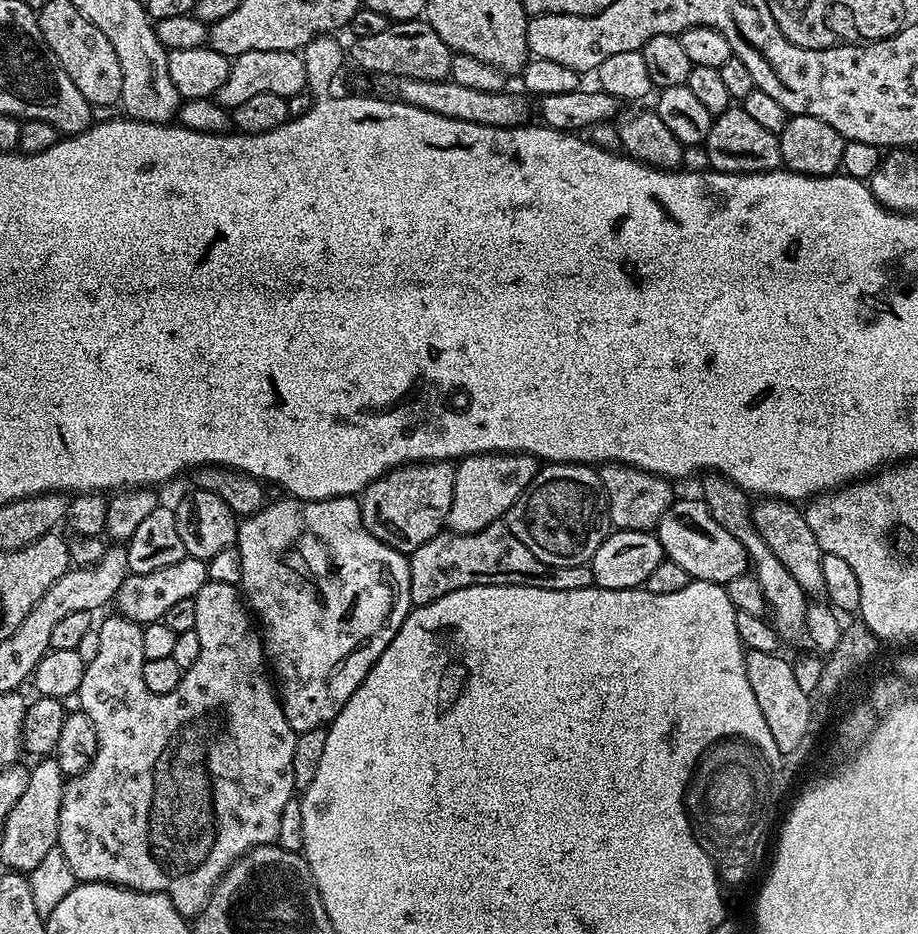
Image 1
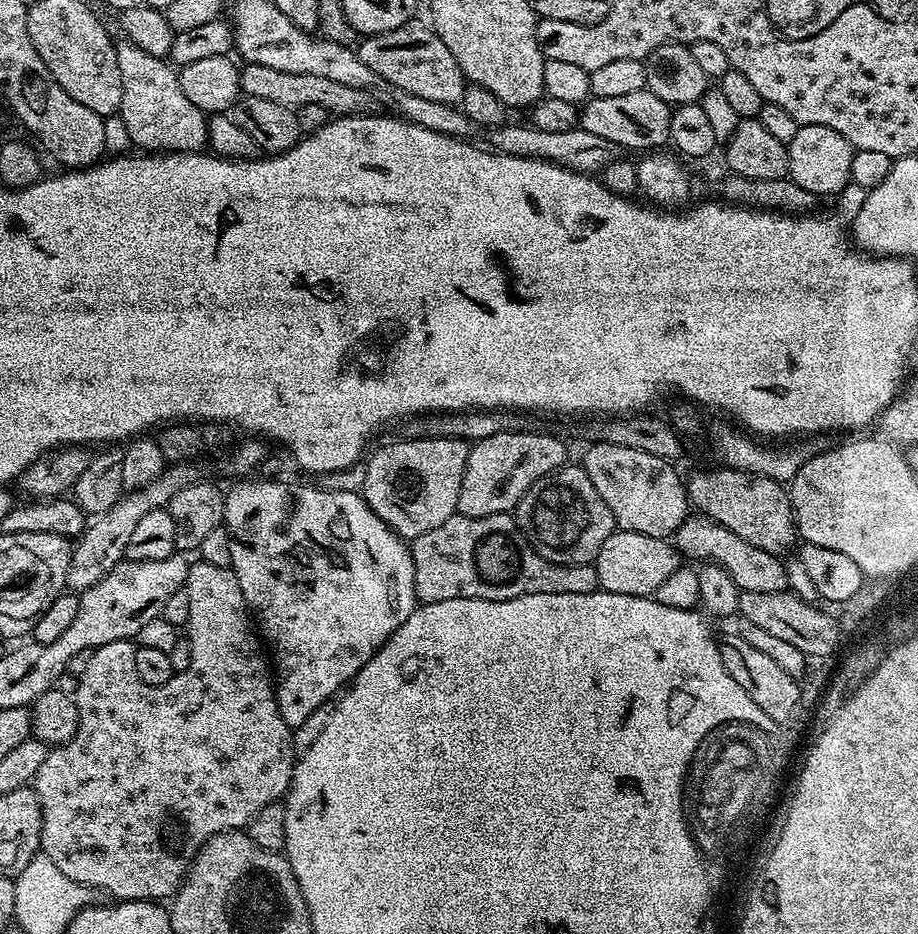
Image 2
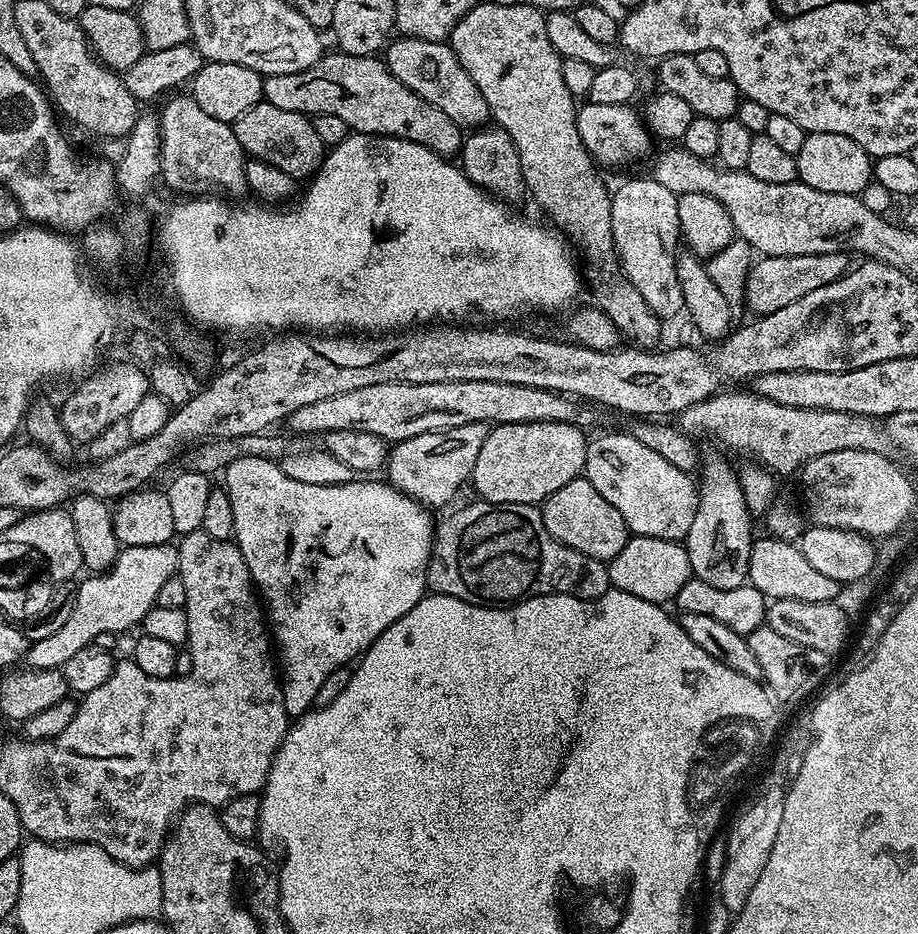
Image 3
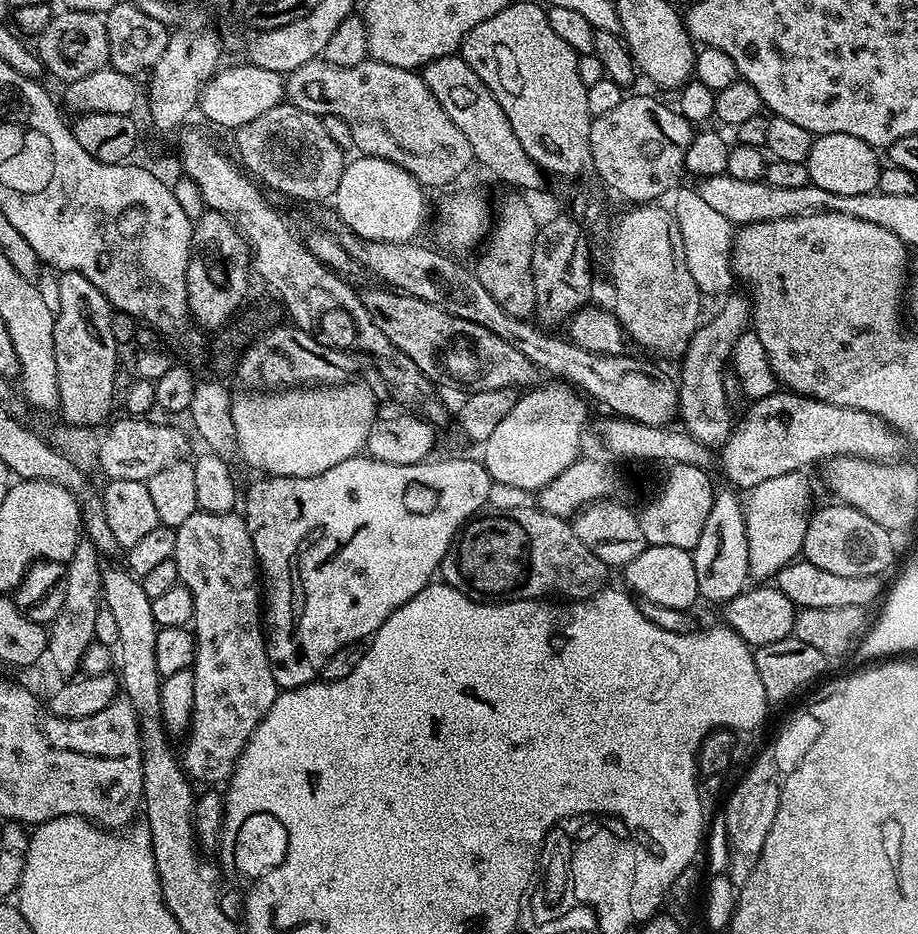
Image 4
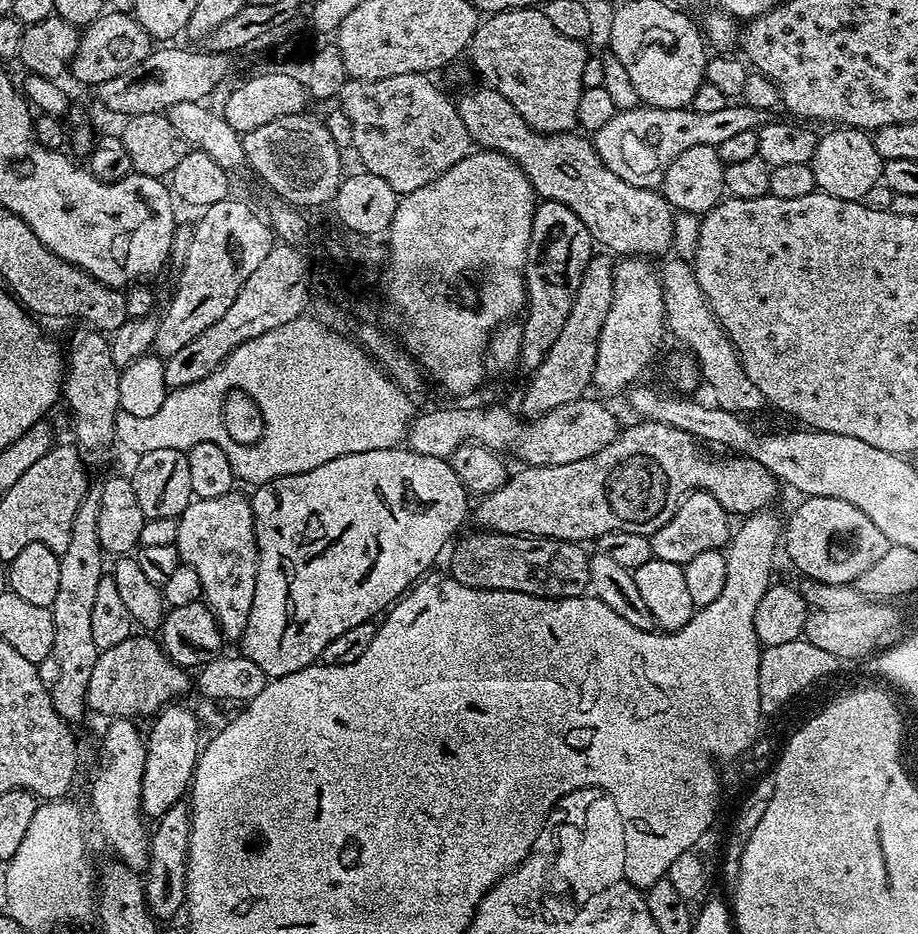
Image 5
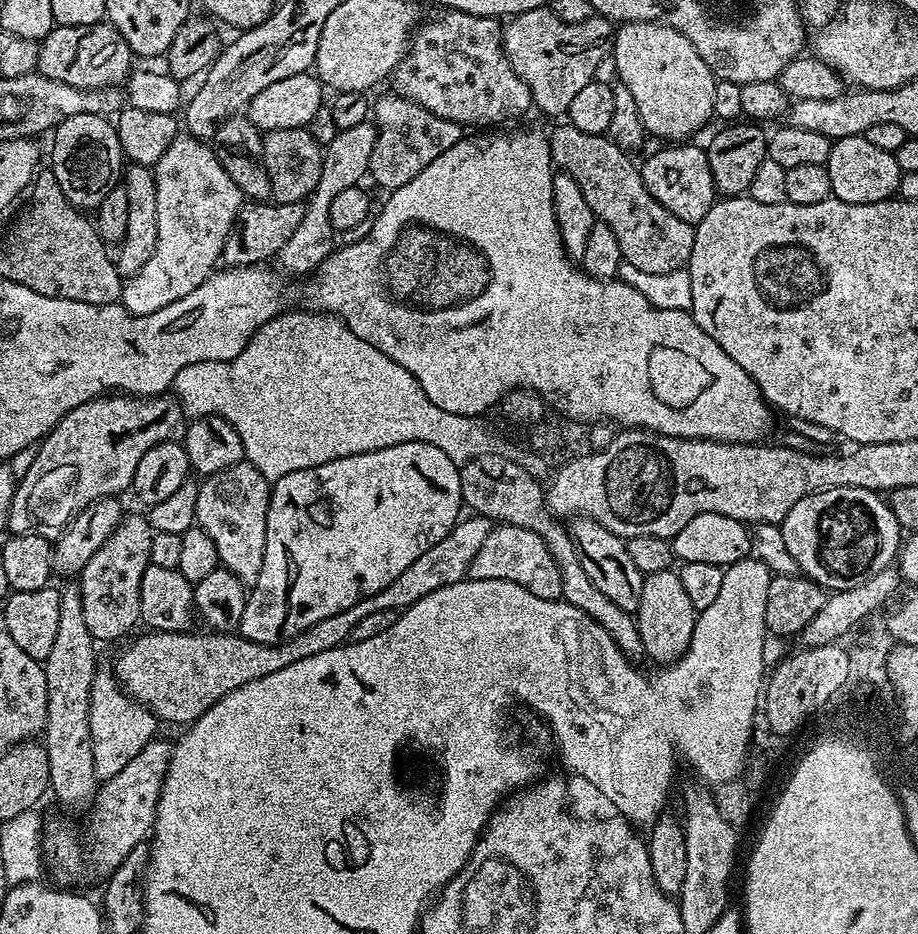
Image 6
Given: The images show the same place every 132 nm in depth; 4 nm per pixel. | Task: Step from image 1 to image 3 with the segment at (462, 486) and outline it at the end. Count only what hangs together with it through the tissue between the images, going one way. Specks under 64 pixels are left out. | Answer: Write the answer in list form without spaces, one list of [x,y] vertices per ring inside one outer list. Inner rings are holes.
[[[522,422],[521,424],[498,424],[489,431],[486,442],[482,442],[482,450],[478,454],[478,462],[474,462],[474,470],[470,477],[471,487],[476,487],[476,496],[481,500],[490,502],[491,504],[534,504],[543,505],[546,498],[550,498],[550,494],[554,494],[554,490],[562,490],[562,486],[566,486],[566,482],[581,479],[584,471],[584,463],[586,462],[586,450],[588,449],[589,437],[586,435],[585,429],[575,428],[573,424],[566,422]]]

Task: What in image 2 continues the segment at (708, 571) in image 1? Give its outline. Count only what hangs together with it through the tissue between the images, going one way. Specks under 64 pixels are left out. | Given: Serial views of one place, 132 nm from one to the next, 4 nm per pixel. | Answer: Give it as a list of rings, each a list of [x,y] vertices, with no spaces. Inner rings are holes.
[[[689,515],[675,534],[674,547],[681,557],[688,559],[689,556],[692,560],[700,560],[699,562],[715,561],[728,571],[730,578],[734,578],[736,587],[741,592],[750,590],[782,592],[788,588],[785,561],[781,557],[760,550],[758,546],[752,546],[750,542],[746,542],[746,538],[738,538],[738,534],[726,530],[726,526],[714,522],[709,516]]]

